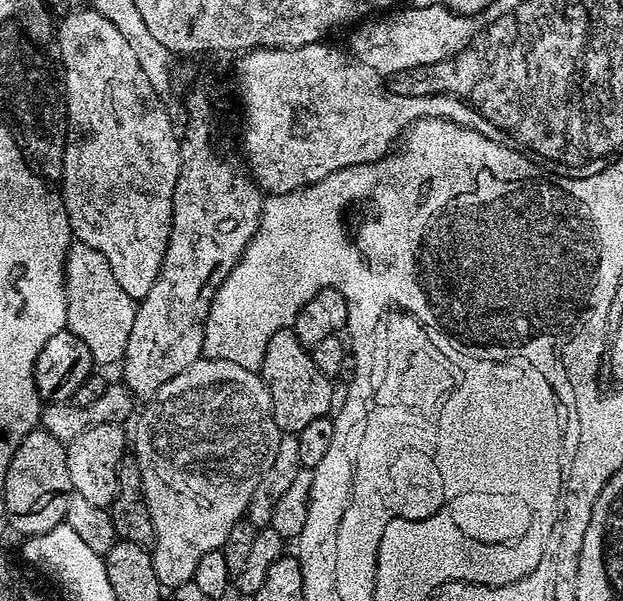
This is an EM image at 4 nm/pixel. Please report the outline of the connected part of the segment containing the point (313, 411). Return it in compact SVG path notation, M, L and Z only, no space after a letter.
M295 329L279 330L270 336L258 373L270 392L274 424L284 434L297 435L311 421L329 417L333 409L333 379L318 372L318 364L314 364L309 347L297 340Z

